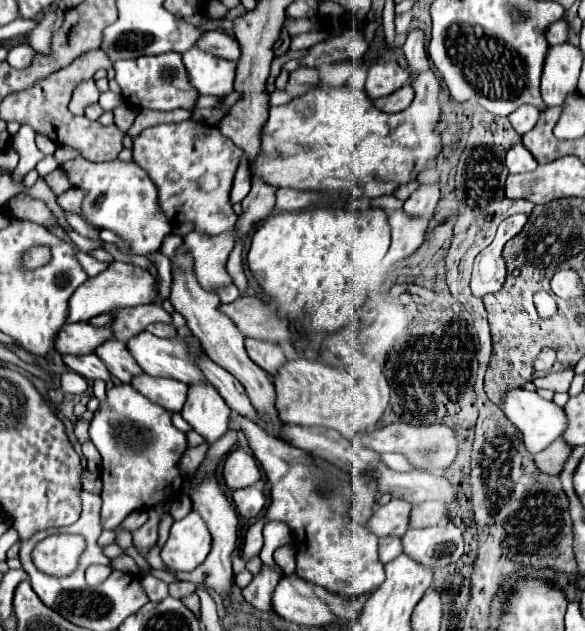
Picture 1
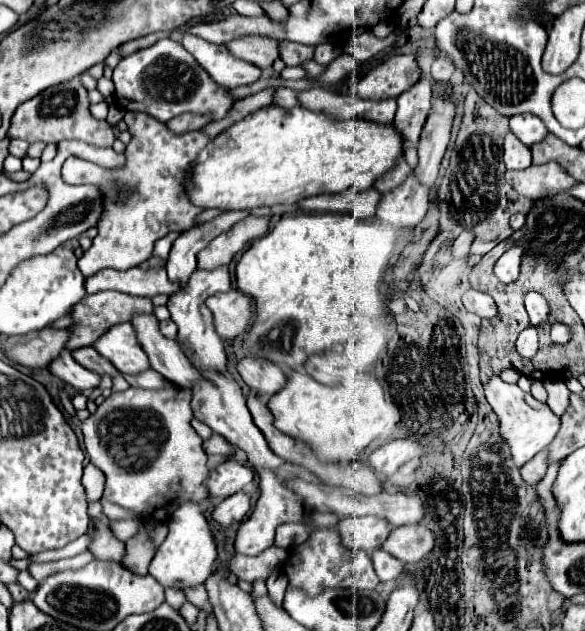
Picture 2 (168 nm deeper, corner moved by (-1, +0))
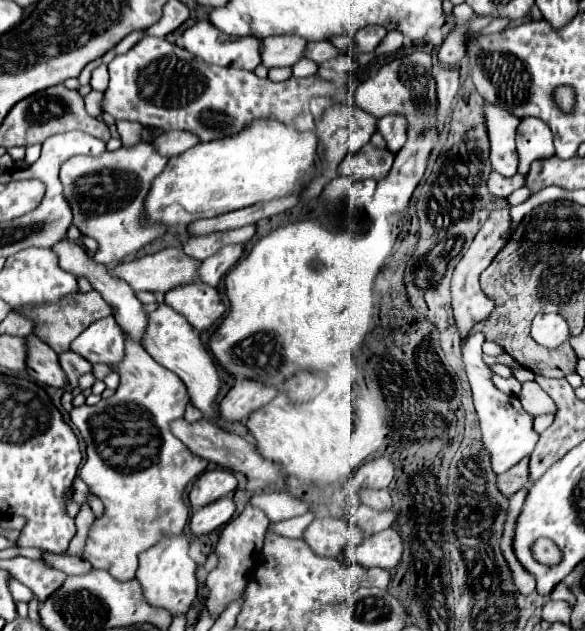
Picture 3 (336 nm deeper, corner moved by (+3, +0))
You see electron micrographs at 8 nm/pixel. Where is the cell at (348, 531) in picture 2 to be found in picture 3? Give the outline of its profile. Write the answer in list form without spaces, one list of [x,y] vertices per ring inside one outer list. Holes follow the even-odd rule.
[[[314,518],[310,526],[304,530],[302,540],[310,544],[312,552],[318,556],[340,556],[342,550],[350,544],[360,544],[364,532],[360,528],[350,526],[342,518]]]

